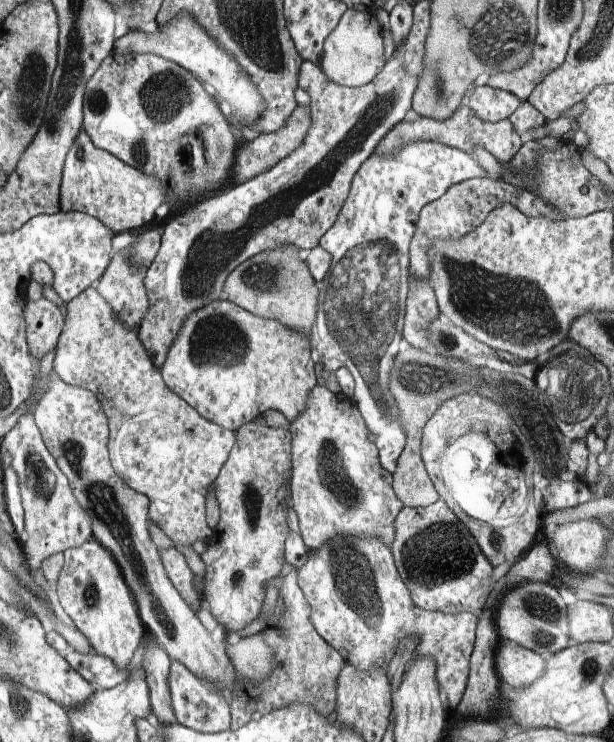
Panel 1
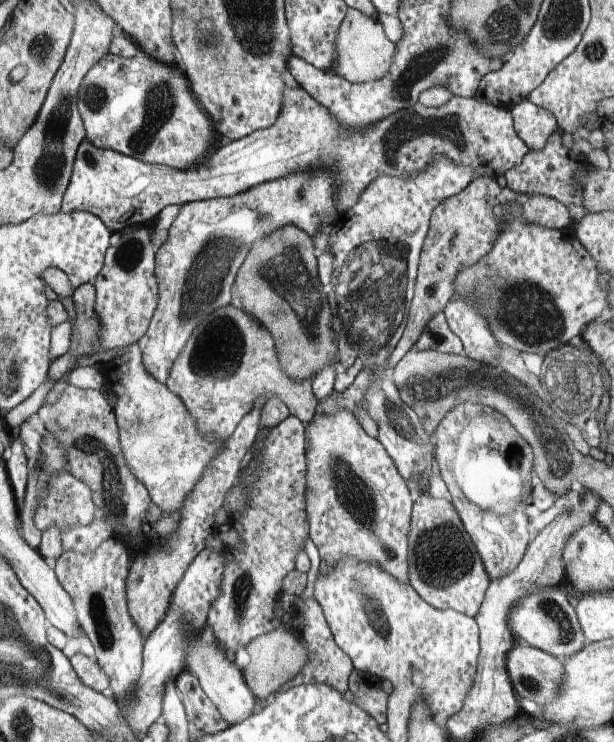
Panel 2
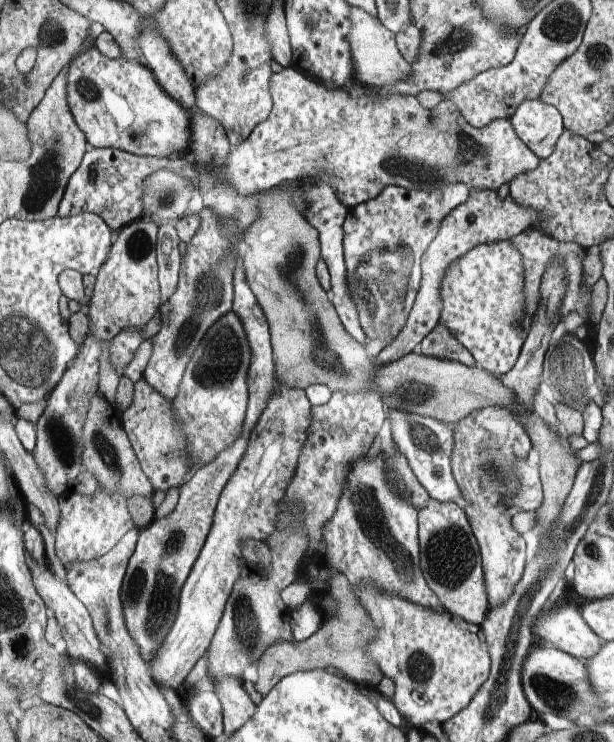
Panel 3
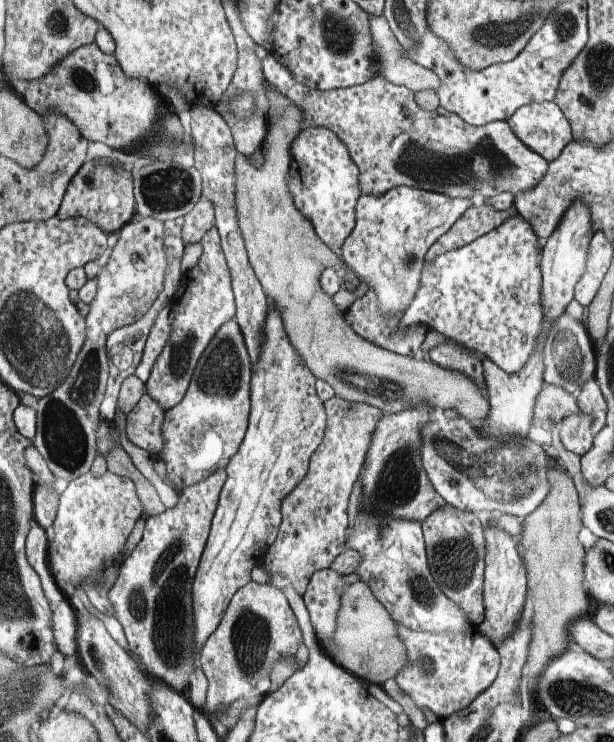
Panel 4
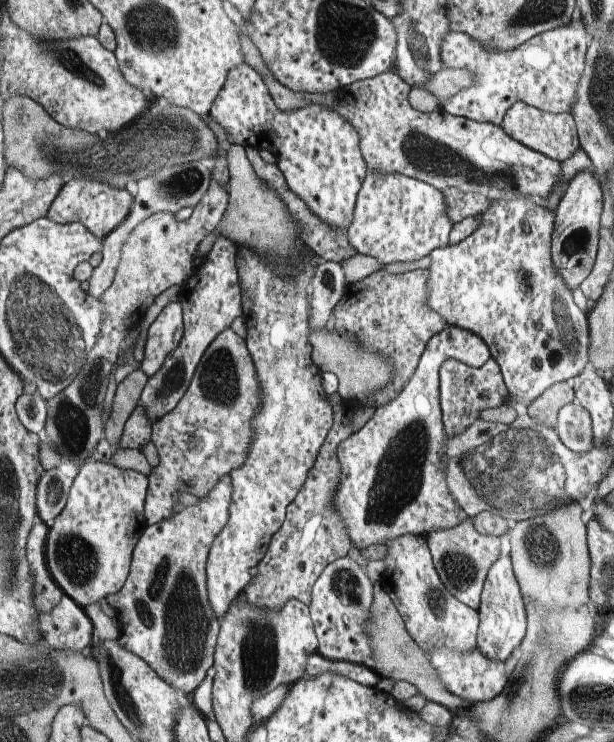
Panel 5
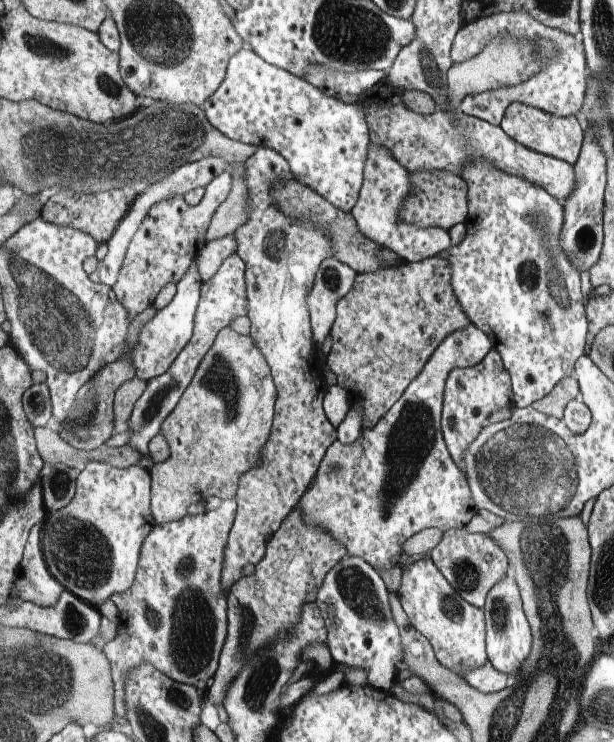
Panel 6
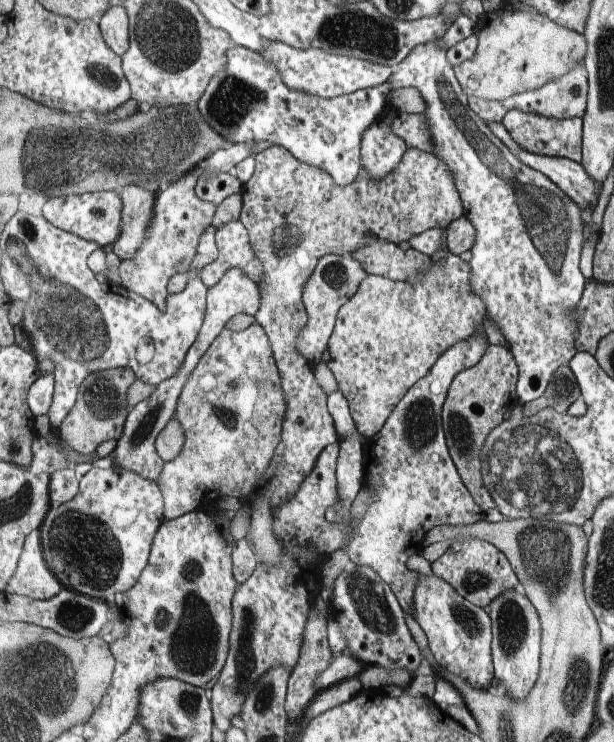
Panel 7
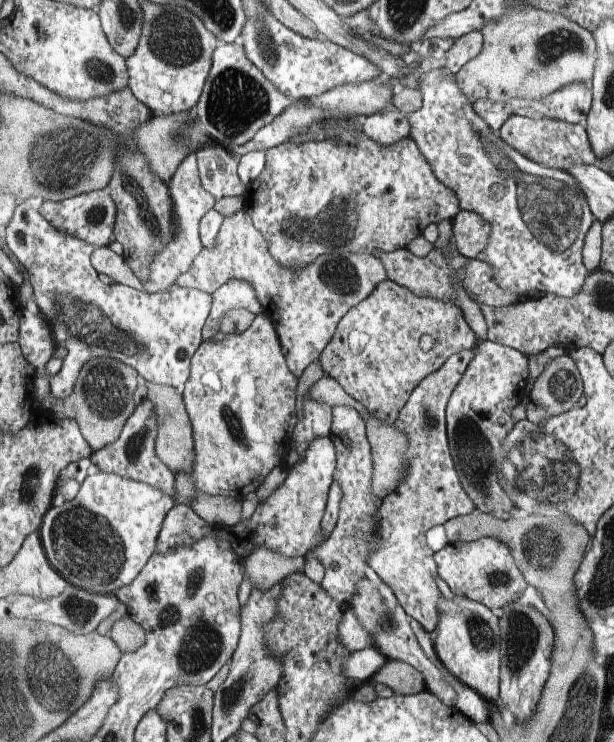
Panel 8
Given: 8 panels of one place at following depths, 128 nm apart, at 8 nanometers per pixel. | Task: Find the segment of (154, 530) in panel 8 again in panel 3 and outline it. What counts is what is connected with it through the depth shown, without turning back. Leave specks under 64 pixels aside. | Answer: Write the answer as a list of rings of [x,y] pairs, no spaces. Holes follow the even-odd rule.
[[[101,488],[95,496],[75,494],[71,491],[59,498],[61,520],[56,529],[56,554],[62,564],[93,560],[108,554],[113,546],[134,528],[133,518],[125,498],[107,496]]]

